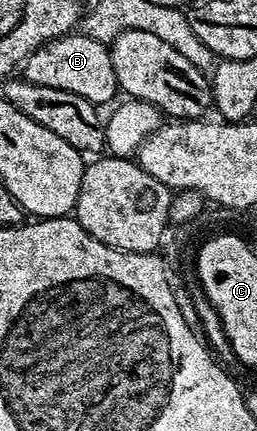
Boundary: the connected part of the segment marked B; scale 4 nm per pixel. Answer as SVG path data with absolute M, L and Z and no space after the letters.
M83 34L59 36L32 52L22 65L23 79L38 86L54 86L54 90L70 90L97 106L105 106L118 96L114 62L109 45Z

